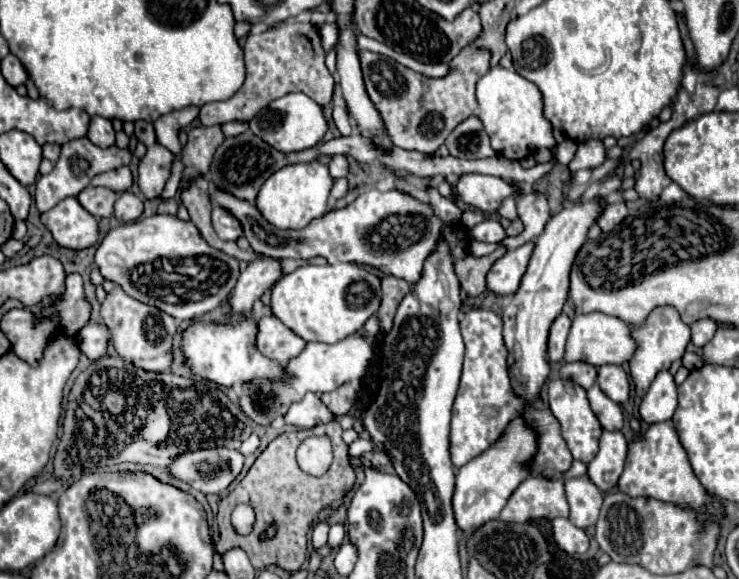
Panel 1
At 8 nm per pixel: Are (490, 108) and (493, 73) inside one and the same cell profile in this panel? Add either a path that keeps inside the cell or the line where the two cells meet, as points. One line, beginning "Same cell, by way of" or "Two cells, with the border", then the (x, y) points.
Same cell, by way of (494, 91)

